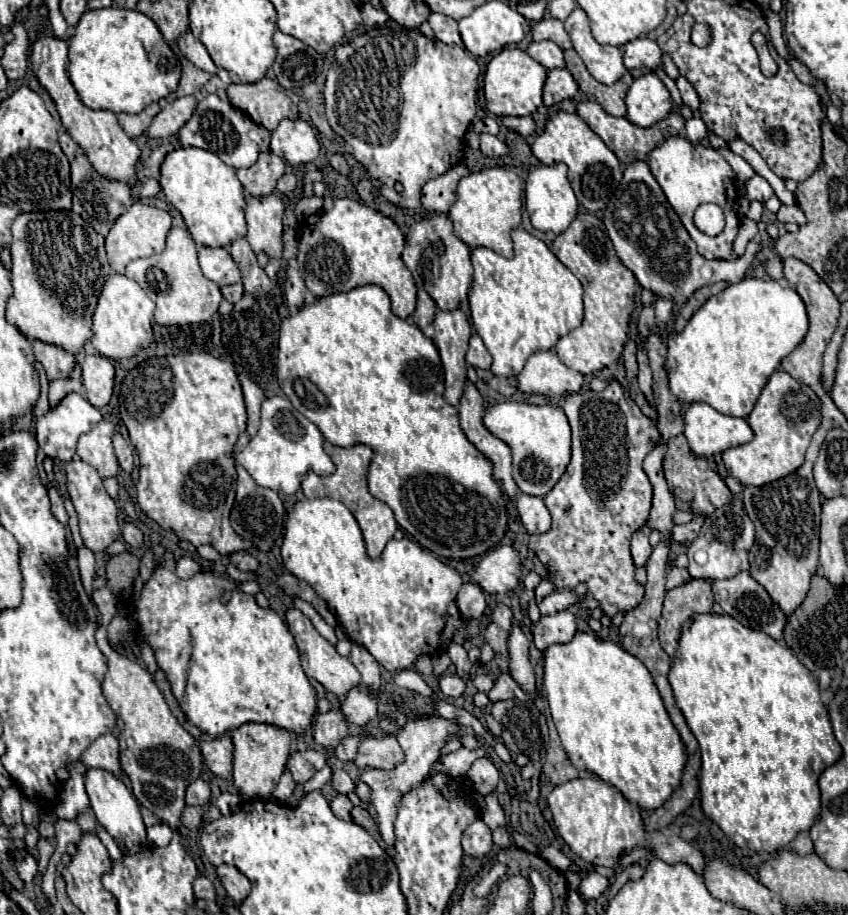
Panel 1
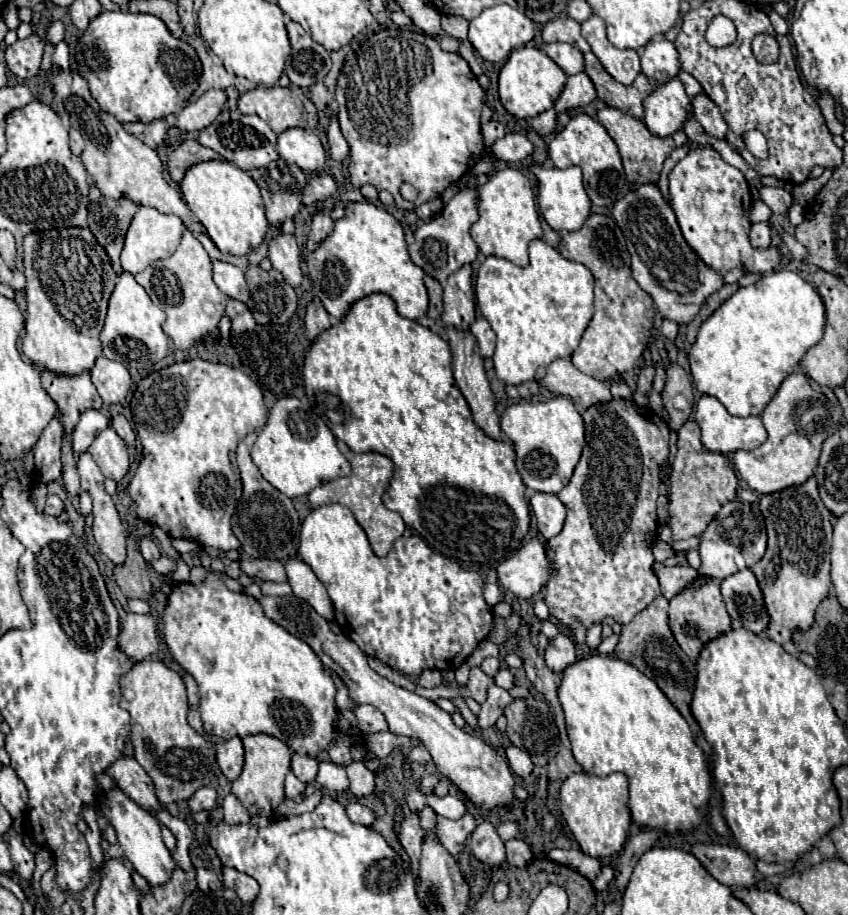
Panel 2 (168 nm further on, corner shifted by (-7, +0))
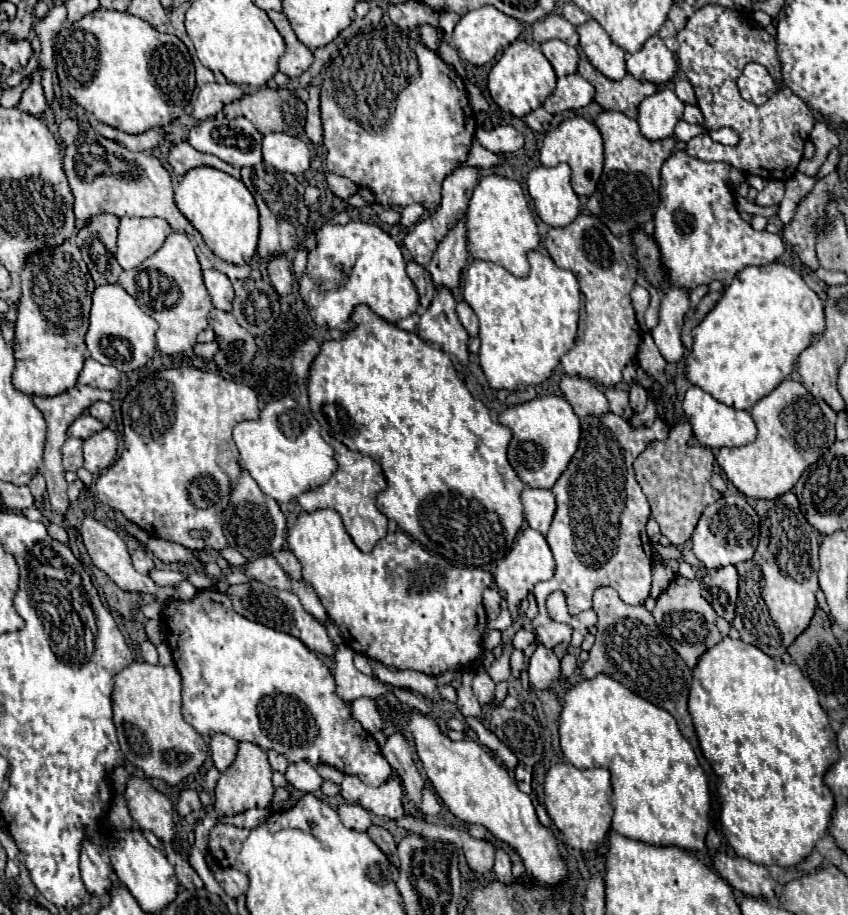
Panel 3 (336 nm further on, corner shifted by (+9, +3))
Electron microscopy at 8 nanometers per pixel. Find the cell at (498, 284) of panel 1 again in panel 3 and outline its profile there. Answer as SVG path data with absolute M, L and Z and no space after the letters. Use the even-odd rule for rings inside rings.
M530 251L528 263L528 277L514 277L512 273L490 261L472 261L464 275L464 301L480 319L480 365L490 387L494 389L524 389L528 385L546 381L560 363L560 357L568 349L572 349L576 337L580 289L574 273L560 269L548 255L542 255L540 251Z

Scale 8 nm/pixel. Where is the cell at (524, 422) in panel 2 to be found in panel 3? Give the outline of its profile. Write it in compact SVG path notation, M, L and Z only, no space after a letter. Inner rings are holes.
M542 395L522 405L508 407L500 413L498 421L512 431L508 461L516 475L530 487L552 489L576 453L580 441L580 421L574 415L570 403L558 395Z

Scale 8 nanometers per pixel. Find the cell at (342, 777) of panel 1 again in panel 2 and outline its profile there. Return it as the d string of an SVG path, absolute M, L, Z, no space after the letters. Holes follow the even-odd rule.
M320 762L318 766L318 774L316 774L316 782L318 786L330 790L330 792L344 792L348 790L348 776L346 770L332 764L332 762Z

